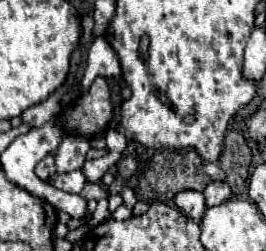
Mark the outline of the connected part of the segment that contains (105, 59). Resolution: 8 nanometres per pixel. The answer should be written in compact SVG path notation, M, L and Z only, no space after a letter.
M97 36L89 48L87 68L85 68L85 74L81 80L81 92L79 94L83 94L91 86L93 78L97 78L97 76L103 76L103 78L109 78L109 76L119 78L121 76L121 64L103 36Z

